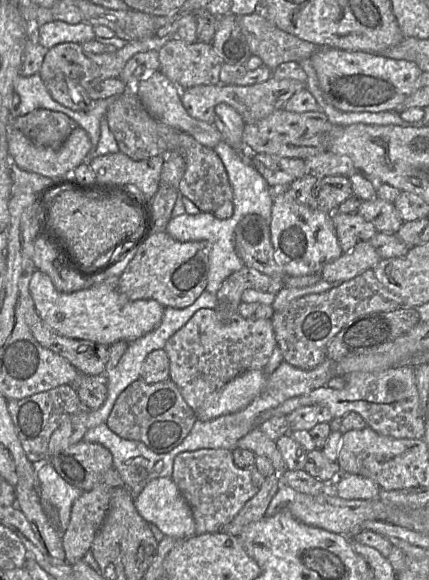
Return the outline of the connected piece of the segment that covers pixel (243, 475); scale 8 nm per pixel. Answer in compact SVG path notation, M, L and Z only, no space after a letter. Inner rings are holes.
M203 448L177 454L172 478L191 507L196 523L195 531L200 534L220 531L231 523L265 480L265 476L255 466L237 466L231 450L224 448Z

